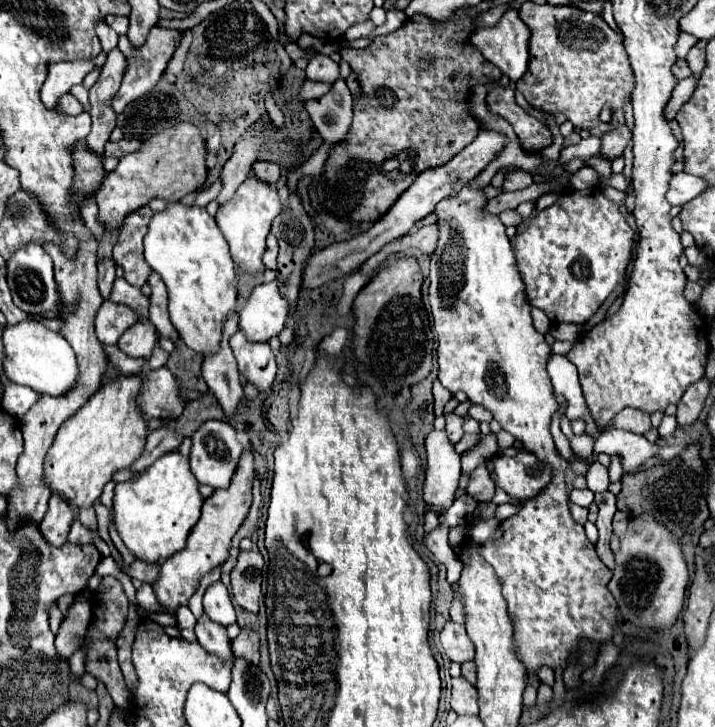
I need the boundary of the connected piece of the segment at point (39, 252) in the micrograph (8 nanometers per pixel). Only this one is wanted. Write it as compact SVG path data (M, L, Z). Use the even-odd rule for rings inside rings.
M26 245L12 255L8 261L8 287L12 291L14 305L30 315L58 311L60 307L60 291L54 281L52 259L46 255L42 245Z

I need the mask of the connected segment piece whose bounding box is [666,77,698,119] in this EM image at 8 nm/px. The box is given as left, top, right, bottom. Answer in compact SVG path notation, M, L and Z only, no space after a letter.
M686 77L686 79L680 79L678 81L676 89L672 91L672 99L668 101L668 107L666 107L668 119L674 119L676 113L678 113L678 109L692 99L692 95L696 91L696 85L698 85L696 77Z

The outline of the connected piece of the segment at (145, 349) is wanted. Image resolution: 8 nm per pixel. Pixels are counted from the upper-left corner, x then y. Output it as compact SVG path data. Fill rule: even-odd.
M138 321L138 323L134 323L132 327L128 327L120 335L116 347L120 351L124 351L126 355L130 355L130 357L150 359L152 349L154 349L154 343L156 343L156 335L154 333L156 333L156 329L154 329L152 323Z

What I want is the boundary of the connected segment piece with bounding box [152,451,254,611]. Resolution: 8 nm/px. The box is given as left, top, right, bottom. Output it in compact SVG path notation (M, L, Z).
M244 451L244 459L240 459L240 467L232 477L228 489L216 489L212 497L208 497L202 505L202 517L190 531L188 543L180 553L174 553L164 563L160 563L158 579L154 581L154 593L160 605L166 611L178 611L178 607L188 605L188 599L196 593L204 575L212 573L230 557L230 543L244 519L248 517L252 505L252 479L254 479L254 457L252 451Z

